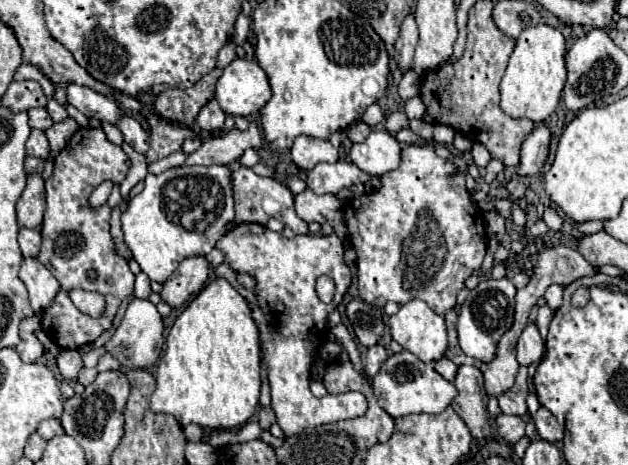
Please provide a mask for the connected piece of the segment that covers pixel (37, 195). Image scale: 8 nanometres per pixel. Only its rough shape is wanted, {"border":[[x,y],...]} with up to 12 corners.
{"border":[[39,173],[27,175],[17,201],[21,227],[39,227],[45,187]]}

